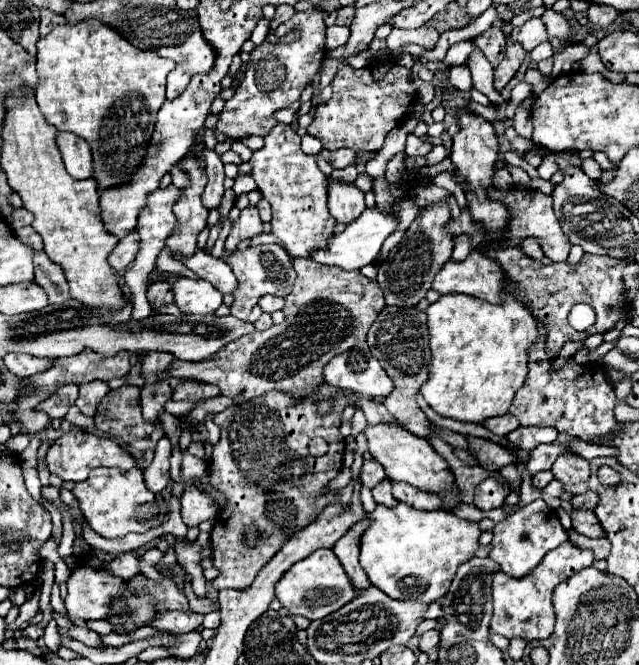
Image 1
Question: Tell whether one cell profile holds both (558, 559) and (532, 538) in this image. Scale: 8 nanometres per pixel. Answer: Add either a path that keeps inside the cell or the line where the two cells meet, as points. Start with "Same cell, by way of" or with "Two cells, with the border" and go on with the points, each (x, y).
Two cells, with the border (519, 579), (529, 575), (541, 563), (541, 560), (544, 560), (547, 552), (553, 551), (557, 546), (568, 541)

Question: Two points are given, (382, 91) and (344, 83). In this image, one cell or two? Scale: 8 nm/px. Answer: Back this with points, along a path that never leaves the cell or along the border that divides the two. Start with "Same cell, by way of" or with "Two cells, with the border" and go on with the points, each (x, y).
Same cell, by way of (363, 90)

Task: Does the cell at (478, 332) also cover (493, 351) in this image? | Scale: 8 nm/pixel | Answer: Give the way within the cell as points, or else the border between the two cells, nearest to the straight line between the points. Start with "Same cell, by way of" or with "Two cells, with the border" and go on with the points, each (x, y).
Same cell, by way of (485, 341)

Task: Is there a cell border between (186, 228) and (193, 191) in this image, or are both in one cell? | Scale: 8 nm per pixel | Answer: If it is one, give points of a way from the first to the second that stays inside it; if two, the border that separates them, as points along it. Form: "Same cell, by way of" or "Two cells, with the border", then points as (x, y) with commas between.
Same cell, by way of (183, 224)

